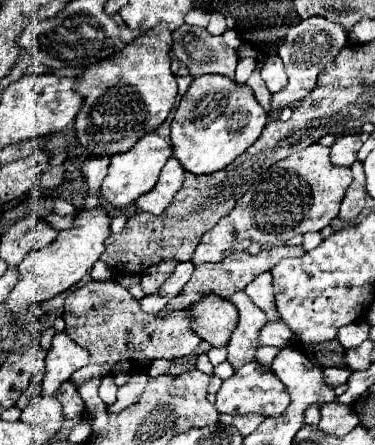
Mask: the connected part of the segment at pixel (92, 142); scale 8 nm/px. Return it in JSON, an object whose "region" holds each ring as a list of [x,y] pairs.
{"region":[[[159,24],[115,52],[115,56],[87,66],[87,70],[77,76],[75,90],[81,94],[83,104],[75,118],[75,132],[91,156],[121,154],[163,124],[177,96],[169,52],[171,30],[167,24]]]}

